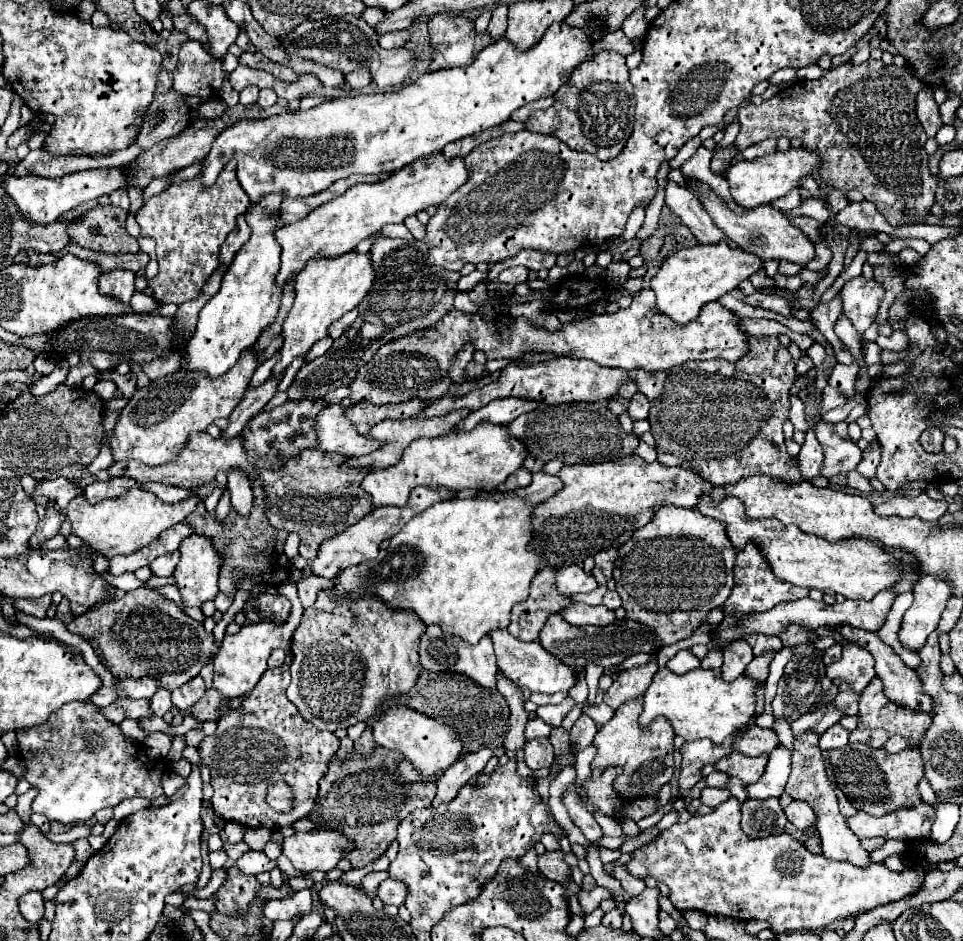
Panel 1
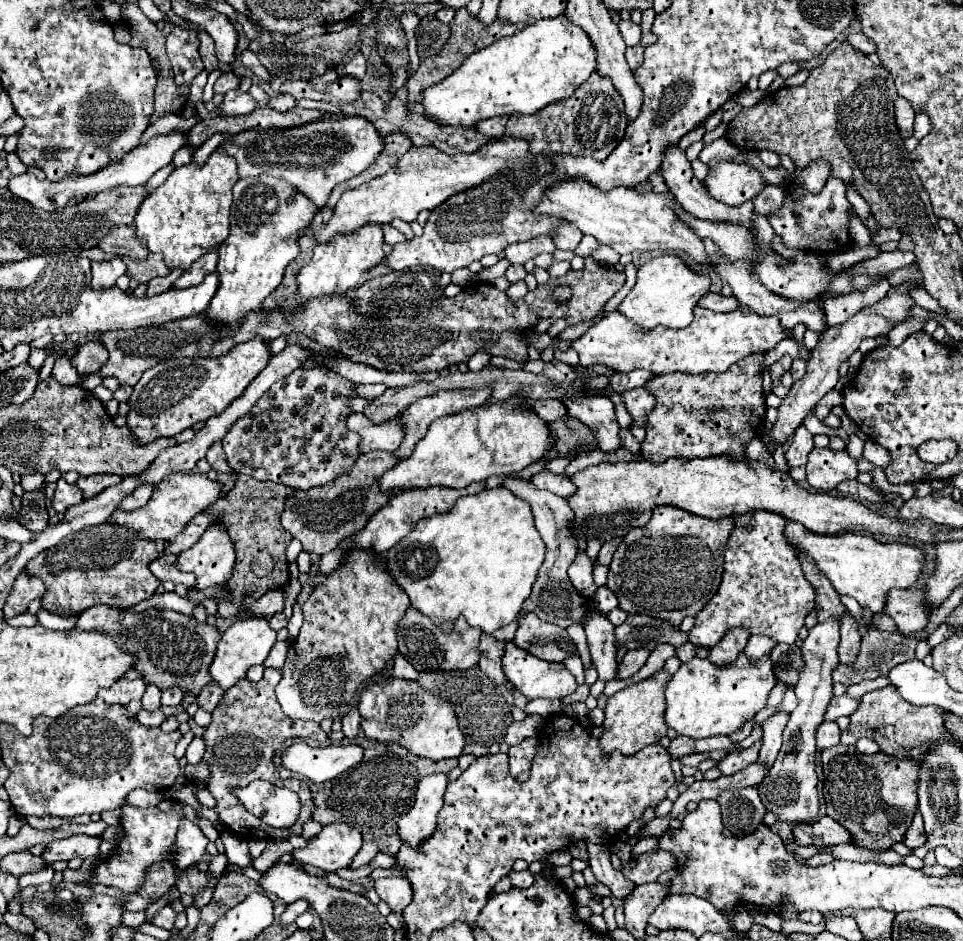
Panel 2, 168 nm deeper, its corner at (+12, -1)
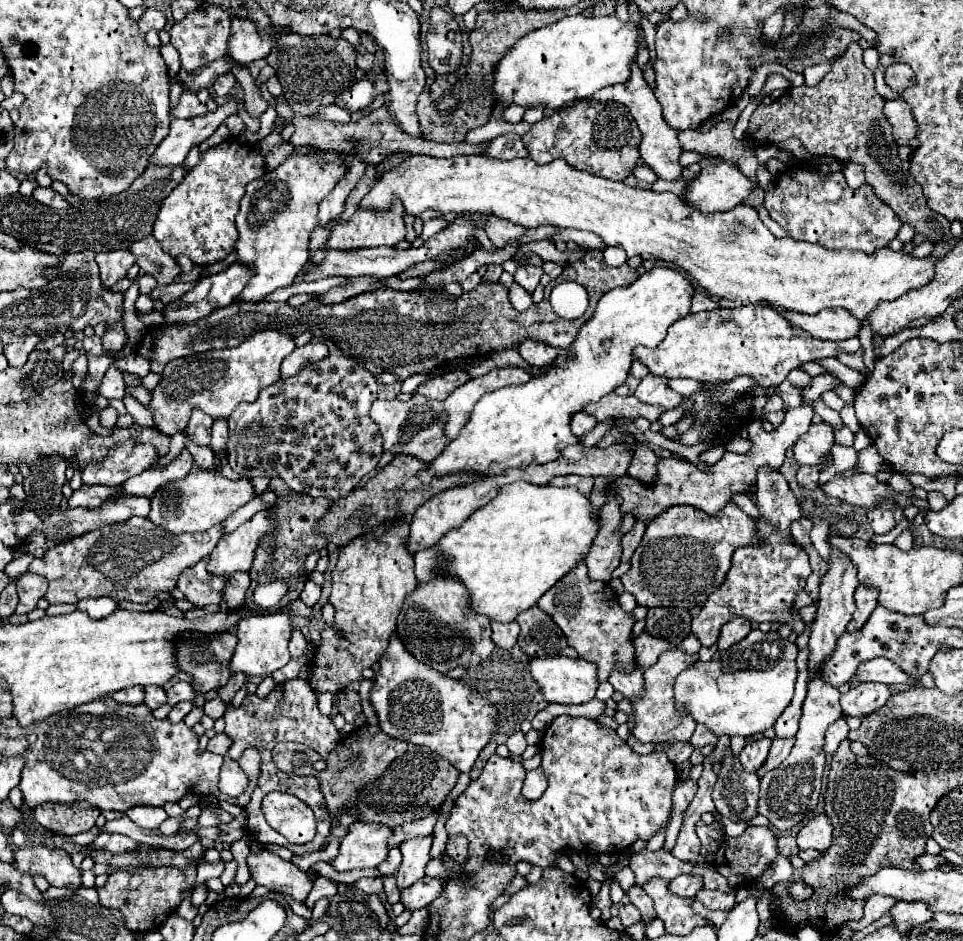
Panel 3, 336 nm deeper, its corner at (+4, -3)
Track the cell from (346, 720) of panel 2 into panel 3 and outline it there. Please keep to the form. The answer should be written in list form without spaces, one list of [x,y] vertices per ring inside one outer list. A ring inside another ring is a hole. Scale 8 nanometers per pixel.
[[[343,690],[339,694],[339,702],[337,702],[337,708],[341,712],[341,716],[349,722],[349,724],[355,724],[355,718],[363,712],[361,710],[361,698],[355,690]]]

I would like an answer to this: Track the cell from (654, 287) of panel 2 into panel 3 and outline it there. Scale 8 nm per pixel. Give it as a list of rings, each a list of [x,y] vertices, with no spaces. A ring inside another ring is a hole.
[[[667,266],[651,268],[631,286],[603,294],[593,318],[579,330],[579,338],[571,346],[575,358],[561,368],[549,370],[545,376],[531,378],[527,384],[485,394],[457,438],[419,472],[419,478],[431,482],[433,478],[459,472],[495,476],[507,468],[527,468],[559,458],[565,446],[577,444],[569,428],[571,414],[581,412],[585,404],[597,402],[621,386],[631,368],[633,348],[639,344],[651,348],[659,346],[667,328],[691,312],[691,294],[695,294],[695,288],[685,274]],[[605,338],[613,340],[609,350],[601,346]]]

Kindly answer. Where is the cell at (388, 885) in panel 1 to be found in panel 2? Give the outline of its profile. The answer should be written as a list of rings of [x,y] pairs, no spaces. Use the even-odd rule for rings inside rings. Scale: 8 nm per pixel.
[[[379,878],[375,888],[381,900],[387,902],[393,912],[403,912],[413,900],[413,890],[407,878]]]

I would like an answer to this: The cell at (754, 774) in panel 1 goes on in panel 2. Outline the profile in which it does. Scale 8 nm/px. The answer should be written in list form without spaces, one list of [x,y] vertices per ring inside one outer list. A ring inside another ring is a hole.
[[[755,742],[749,750],[739,750],[739,752],[731,752],[727,754],[721,762],[719,762],[719,770],[723,774],[735,774],[743,768],[747,768],[749,764],[753,764],[759,756],[759,748],[761,748],[761,742]]]

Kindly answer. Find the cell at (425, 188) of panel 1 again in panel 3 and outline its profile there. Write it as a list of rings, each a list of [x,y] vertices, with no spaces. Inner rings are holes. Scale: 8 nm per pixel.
[[[409,156],[405,162],[385,172],[379,182],[369,190],[369,194],[359,202],[361,208],[375,212],[387,212],[393,206],[393,200],[399,200],[405,208],[405,214],[419,216],[425,210],[437,210],[441,214],[465,214],[465,212],[483,212],[509,222],[521,224],[525,228],[535,226],[557,226],[557,228],[575,228],[595,232],[607,246],[619,246],[627,256],[651,254],[655,258],[675,262],[687,270],[701,288],[711,296],[721,298],[739,298],[745,306],[767,302],[781,306],[785,310],[817,314],[823,308],[839,306],[849,310],[855,318],[863,320],[881,300],[895,300],[911,288],[919,288],[933,278],[933,262],[929,258],[913,258],[911,254],[893,252],[881,248],[873,254],[847,252],[847,250],[827,250],[817,244],[797,242],[793,238],[775,238],[769,228],[759,220],[757,210],[739,204],[729,212],[711,212],[703,214],[699,208],[687,204],[683,196],[671,192],[653,192],[649,188],[629,186],[625,182],[613,182],[599,178],[589,172],[575,170],[563,160],[553,160],[549,164],[535,164],[531,158],[515,160],[495,160],[487,156],[453,156],[453,158],[433,158],[433,156]]]

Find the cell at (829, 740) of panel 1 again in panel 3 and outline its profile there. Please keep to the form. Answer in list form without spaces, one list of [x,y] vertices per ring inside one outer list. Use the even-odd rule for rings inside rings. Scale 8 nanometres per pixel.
[[[839,718],[839,720],[835,720],[829,728],[827,728],[827,732],[825,732],[825,752],[827,754],[833,754],[837,748],[839,748],[839,744],[847,738],[847,732],[849,732],[849,726],[847,726],[847,722],[845,722],[845,718]]]

